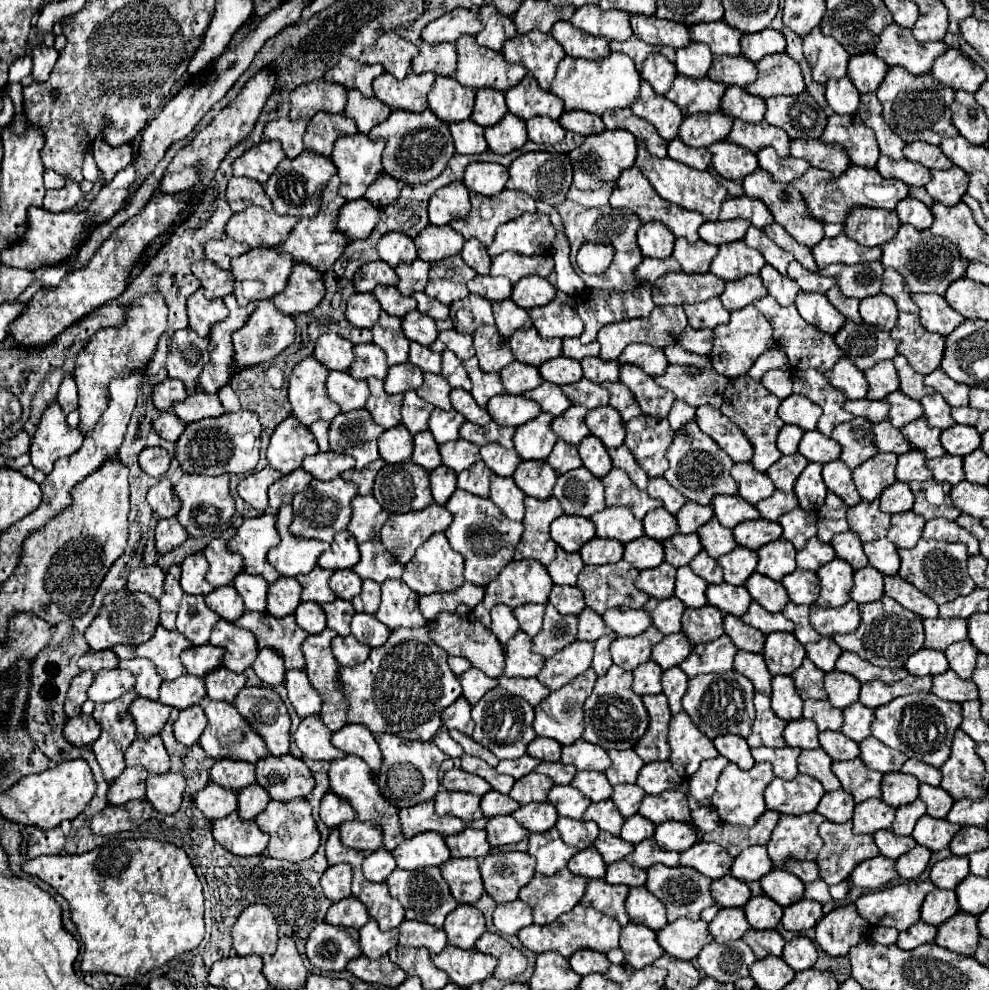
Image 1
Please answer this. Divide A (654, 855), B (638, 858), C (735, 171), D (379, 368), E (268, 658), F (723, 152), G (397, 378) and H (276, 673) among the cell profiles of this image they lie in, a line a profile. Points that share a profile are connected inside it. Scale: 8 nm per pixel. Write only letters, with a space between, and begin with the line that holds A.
A B
C F
D
E H
G

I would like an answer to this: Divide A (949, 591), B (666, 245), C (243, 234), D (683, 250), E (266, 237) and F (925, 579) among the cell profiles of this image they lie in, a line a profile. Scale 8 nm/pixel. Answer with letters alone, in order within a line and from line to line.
A F
B
C E
D

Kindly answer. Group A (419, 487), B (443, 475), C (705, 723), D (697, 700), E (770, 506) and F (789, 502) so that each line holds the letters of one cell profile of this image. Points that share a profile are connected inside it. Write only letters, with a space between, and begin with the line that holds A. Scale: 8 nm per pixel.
A
B
C D
E F

